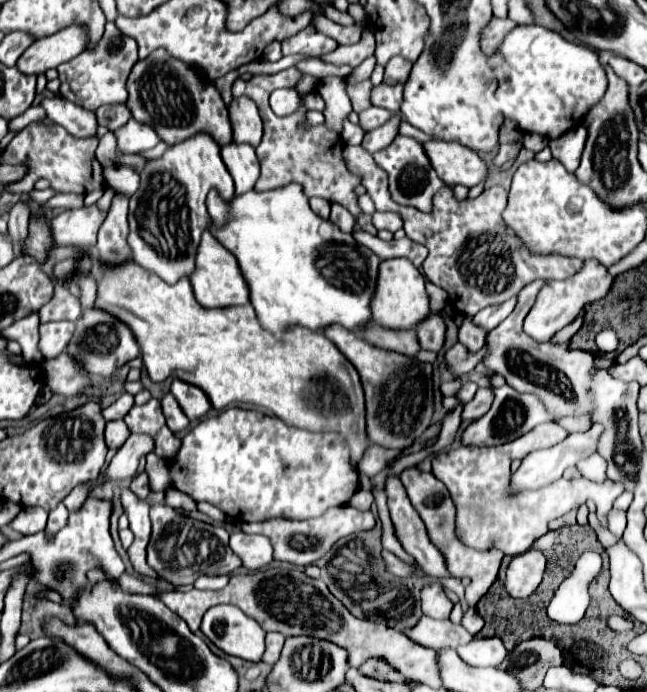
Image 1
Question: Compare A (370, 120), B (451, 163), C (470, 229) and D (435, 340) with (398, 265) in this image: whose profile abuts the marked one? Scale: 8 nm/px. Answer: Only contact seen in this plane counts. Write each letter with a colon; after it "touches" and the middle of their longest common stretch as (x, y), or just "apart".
A: apart
B: apart
C: touches (423, 274)
D: touches (423, 321)

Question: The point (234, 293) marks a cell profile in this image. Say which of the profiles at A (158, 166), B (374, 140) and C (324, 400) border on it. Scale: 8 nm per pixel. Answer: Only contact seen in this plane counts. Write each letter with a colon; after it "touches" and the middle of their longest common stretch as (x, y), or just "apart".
A: touches (197, 253)
B: apart
C: touches (211, 308)

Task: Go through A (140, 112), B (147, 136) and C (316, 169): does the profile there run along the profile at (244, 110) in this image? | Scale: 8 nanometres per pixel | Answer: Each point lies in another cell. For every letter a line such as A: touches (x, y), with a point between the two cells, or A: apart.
A: touches (230, 123)
B: apart
C: touches (258, 113)

